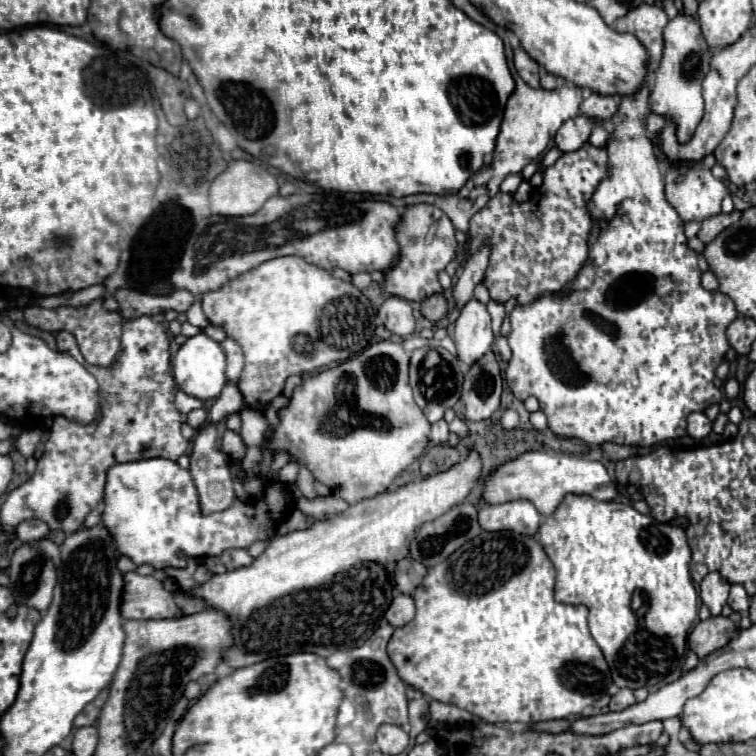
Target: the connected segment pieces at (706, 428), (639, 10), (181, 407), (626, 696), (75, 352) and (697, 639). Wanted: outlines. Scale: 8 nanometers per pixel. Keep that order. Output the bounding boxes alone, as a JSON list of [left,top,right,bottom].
[[687,412,711,440],[615,4,669,70],[175,390,205,414],[609,688,635,710],[57,332,85,366],[689,616,737,658]]

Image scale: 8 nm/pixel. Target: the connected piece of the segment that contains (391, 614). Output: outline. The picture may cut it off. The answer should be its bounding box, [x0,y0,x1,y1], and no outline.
[385,594,415,628]

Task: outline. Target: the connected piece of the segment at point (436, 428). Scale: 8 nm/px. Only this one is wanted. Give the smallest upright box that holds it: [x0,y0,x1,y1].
[429,420,449,444]

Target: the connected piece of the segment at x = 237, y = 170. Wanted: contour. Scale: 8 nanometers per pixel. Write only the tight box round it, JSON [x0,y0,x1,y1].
[209,160,279,216]

